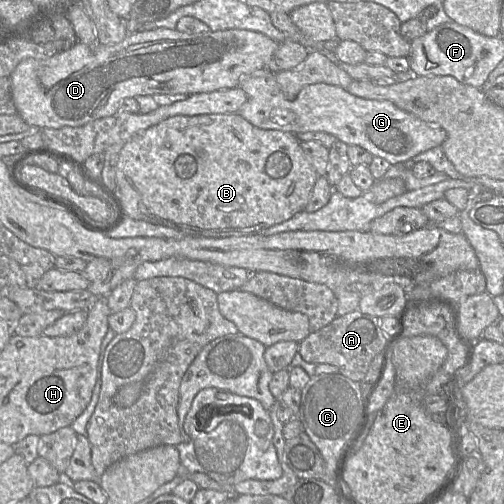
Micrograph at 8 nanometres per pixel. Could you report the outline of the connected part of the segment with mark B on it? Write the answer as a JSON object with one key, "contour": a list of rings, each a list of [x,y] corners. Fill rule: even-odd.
{"contour":[[[238,113],[173,116],[132,136],[122,147],[116,166],[115,192],[121,200],[127,217],[175,229],[185,236],[222,238],[259,234],[263,229],[280,224],[304,210],[318,179],[314,167],[307,160],[300,141],[294,134],[279,130],[263,130],[250,124]]]}

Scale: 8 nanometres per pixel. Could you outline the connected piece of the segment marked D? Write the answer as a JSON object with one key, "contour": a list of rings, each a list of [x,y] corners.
{"contour":[[[157,28],[129,33],[121,42],[112,45],[98,42],[87,45],[77,41],[69,49],[52,57],[22,60],[9,76],[11,95],[17,112],[31,127],[78,127],[114,115],[125,98],[158,94],[190,96],[238,87],[242,77],[266,68],[278,45],[259,32],[241,29],[188,34],[176,29]]]}

